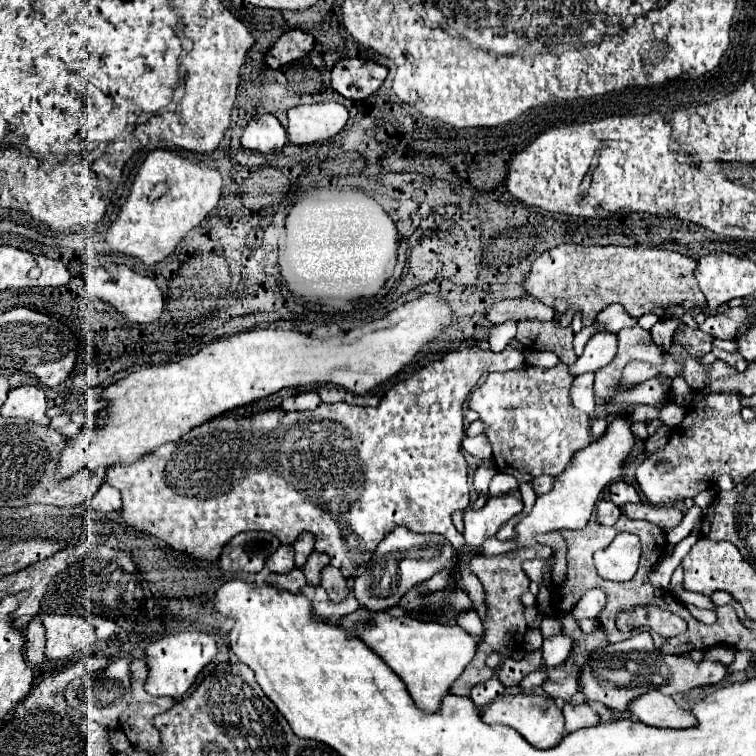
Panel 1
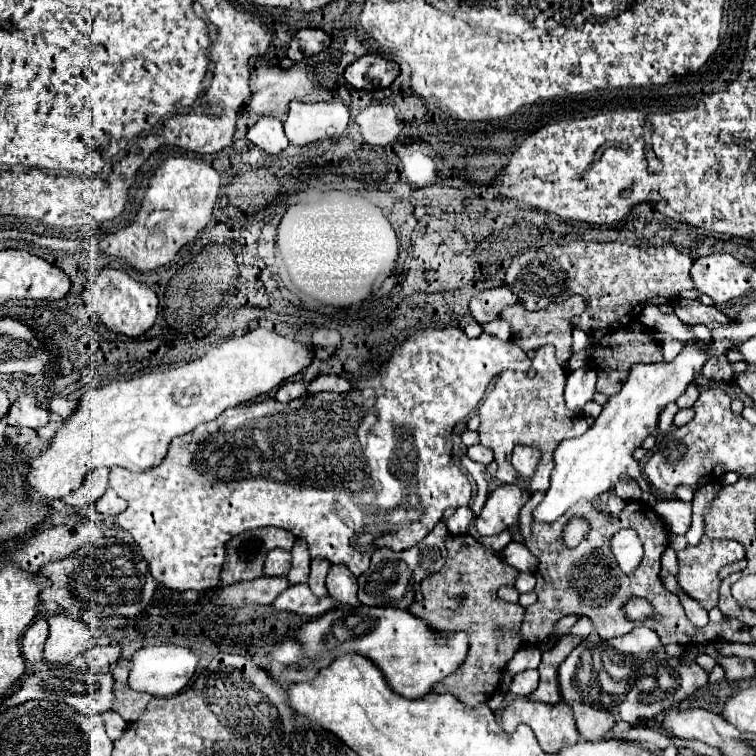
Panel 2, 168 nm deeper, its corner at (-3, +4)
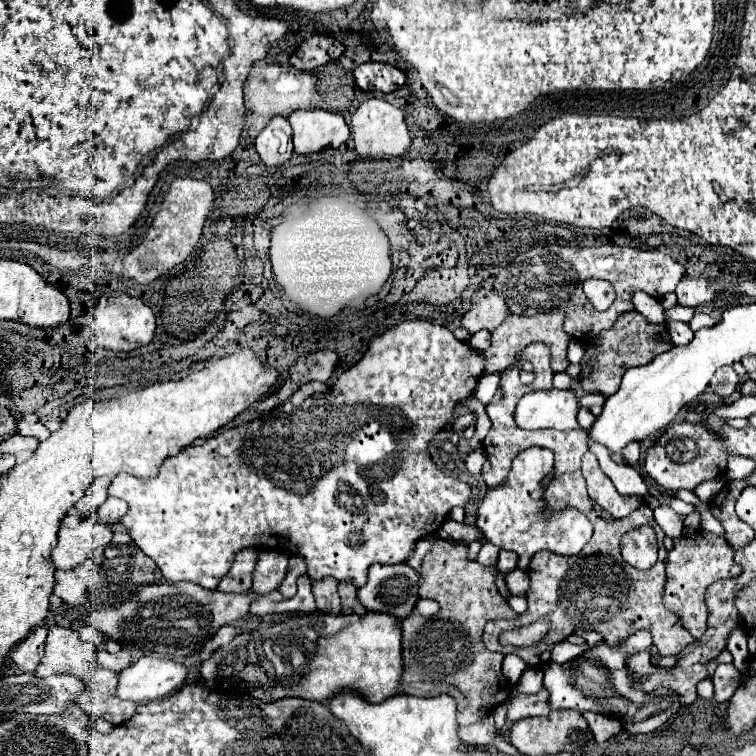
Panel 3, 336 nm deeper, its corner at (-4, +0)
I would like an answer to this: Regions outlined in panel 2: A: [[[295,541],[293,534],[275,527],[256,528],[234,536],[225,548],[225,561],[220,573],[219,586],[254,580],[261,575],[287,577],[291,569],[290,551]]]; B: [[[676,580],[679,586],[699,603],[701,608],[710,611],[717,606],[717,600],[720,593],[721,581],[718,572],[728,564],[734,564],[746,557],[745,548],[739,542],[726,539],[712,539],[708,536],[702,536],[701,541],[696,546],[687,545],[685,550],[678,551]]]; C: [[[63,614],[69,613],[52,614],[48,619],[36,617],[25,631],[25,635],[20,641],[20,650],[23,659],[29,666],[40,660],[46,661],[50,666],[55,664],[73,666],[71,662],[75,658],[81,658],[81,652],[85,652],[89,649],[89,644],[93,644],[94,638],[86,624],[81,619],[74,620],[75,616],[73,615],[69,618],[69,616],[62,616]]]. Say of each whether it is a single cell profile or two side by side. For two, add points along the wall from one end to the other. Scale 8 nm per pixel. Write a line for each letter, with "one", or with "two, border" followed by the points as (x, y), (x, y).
A: two, border (289, 551), (278, 547), (272, 549), (264, 558), (262, 565), (263, 574)
B: one
C: two, border (48, 619), (48, 634), (42, 650), (44, 660)

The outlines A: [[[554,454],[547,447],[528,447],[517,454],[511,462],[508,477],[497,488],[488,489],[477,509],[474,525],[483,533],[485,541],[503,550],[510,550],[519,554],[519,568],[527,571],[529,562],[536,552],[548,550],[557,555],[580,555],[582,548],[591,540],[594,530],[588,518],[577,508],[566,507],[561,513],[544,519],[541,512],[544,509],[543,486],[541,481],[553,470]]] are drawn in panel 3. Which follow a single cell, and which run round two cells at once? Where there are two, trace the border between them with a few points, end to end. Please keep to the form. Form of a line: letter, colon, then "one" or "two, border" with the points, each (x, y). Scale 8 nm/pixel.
A: one

